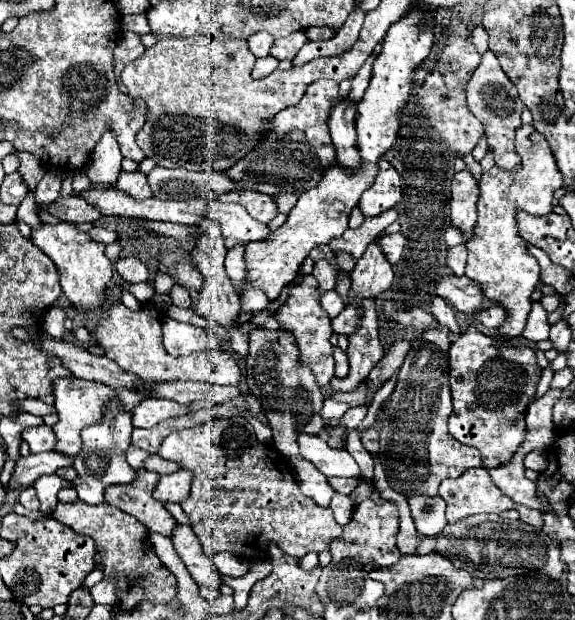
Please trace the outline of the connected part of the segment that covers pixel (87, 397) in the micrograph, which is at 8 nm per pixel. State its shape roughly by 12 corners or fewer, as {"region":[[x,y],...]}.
{"region":[[57,379],[53,451],[77,455],[81,429],[101,421],[109,399],[125,411],[145,395],[83,379]]}

